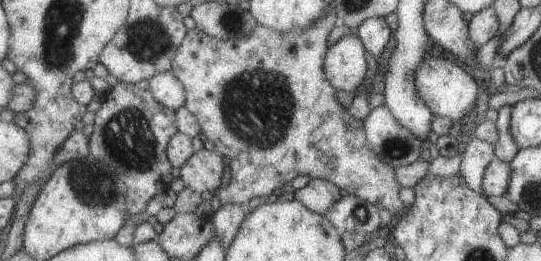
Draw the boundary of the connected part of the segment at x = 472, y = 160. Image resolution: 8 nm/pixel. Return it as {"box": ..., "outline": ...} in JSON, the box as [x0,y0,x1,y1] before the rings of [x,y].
{"box":[458,137,496,196],"outline":[[[476,137],[466,144],[460,155],[462,161],[458,174],[468,187],[484,196],[483,176],[488,164],[496,158],[494,146]]]}

